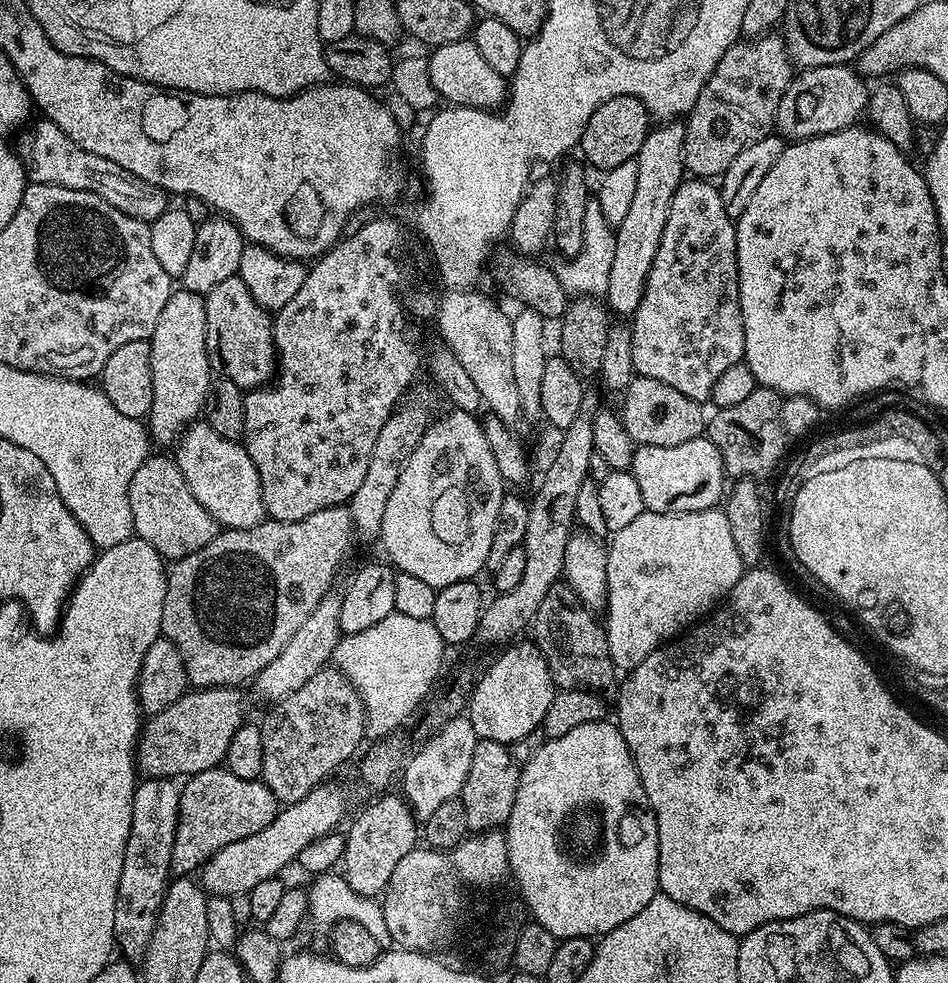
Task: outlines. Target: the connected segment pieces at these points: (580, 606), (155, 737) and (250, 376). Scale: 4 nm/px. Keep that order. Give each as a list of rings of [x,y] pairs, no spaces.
[[[557,582],[553,588],[546,590],[546,598],[542,598],[542,606],[538,606],[538,614],[530,625],[531,639],[538,646],[542,658],[546,658],[546,666],[552,675],[552,683],[560,690],[586,690],[587,692],[607,693],[607,688],[617,683],[618,669],[608,653],[608,639],[604,637],[604,628],[596,621],[593,609],[588,608],[570,590],[570,586]]]
[[[236,686],[226,688],[198,688],[184,693],[174,706],[155,713],[152,720],[140,729],[140,738],[136,741],[136,766],[139,775],[144,778],[187,778],[202,770],[218,768],[224,764],[226,750],[230,750],[230,738],[246,722],[244,704],[240,701],[241,689]]]
[[[239,275],[226,278],[226,282],[218,282],[218,286],[214,286],[214,290],[210,290],[204,296],[204,305],[206,306],[206,354],[213,373],[223,374],[245,390],[265,387],[273,379],[278,367],[276,344],[272,341],[273,317],[268,310],[258,306],[258,302],[254,302],[250,290],[246,290],[246,282],[242,282]]]

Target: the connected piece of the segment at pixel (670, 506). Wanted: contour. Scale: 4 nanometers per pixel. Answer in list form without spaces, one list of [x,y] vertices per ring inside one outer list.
[[[707,435],[694,438],[690,442],[682,442],[682,446],[646,446],[639,445],[632,453],[630,469],[633,478],[642,489],[642,502],[650,512],[697,512],[717,507],[721,503],[721,487],[726,473],[722,454],[718,454],[718,446],[710,442]]]

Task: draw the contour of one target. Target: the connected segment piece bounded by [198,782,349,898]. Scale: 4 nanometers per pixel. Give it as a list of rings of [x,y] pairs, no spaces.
[[[332,783],[319,784],[314,790],[310,790],[310,794],[306,794],[306,798],[281,807],[274,822],[270,822],[270,826],[265,826],[263,830],[258,830],[258,834],[250,834],[250,838],[238,838],[238,842],[230,842],[230,846],[222,846],[218,854],[214,854],[203,864],[199,873],[198,880],[205,893],[209,897],[247,896],[250,890],[254,890],[254,886],[258,886],[258,882],[279,877],[280,871],[291,860],[293,863],[302,854],[302,850],[306,850],[306,846],[314,842],[314,838],[322,838],[337,831],[349,815],[348,792]]]

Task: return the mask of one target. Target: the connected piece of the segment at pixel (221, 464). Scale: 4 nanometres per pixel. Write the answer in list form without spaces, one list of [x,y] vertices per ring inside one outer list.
[[[193,422],[184,429],[183,436],[175,445],[174,459],[186,486],[190,486],[190,494],[202,502],[212,519],[221,529],[225,528],[253,528],[263,524],[266,519],[264,499],[262,498],[262,486],[258,478],[258,470],[250,458],[250,454],[244,449],[243,443],[222,438],[218,430],[214,430],[207,422]]]

